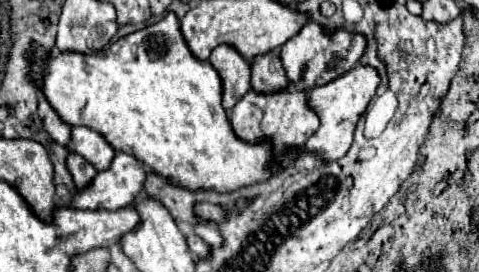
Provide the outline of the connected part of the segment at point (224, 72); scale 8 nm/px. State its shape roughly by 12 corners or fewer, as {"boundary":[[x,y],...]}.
{"boundary":[[226,44],[208,60],[222,78],[222,106],[250,90],[250,64]]}

